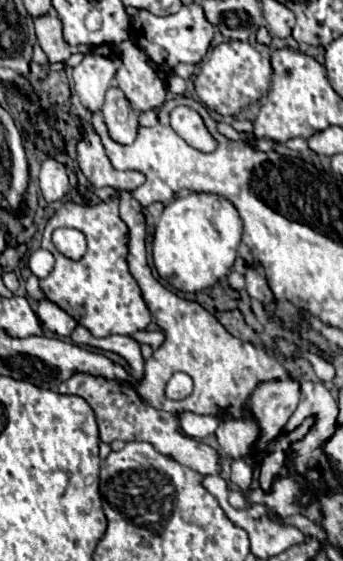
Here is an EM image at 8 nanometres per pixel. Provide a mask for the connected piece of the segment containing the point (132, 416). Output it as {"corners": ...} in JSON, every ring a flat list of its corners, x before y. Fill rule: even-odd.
{"corners":[[74,373,68,381,64,381,58,391,66,395,80,395,86,399,86,403,94,409,96,421,100,427,100,439,104,443,112,443,114,439,120,441,146,441,150,443,156,451,174,457,182,465,198,471,200,475,216,475,220,465,218,459,220,455,208,447,206,443,198,443,192,437,186,437,178,431,180,423,175,414,157,410,150,405,146,405,140,399,138,393,130,383,120,383,120,381,104,381,104,377,92,377,88,373]]}

